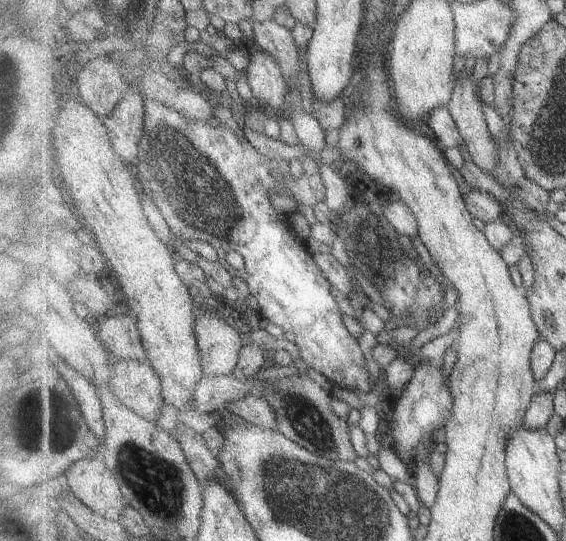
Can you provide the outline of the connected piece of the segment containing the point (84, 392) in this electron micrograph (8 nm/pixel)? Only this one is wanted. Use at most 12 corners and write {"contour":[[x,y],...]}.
{"contour":[[62,363],[66,383],[89,428],[105,442],[103,401],[95,385]]}

